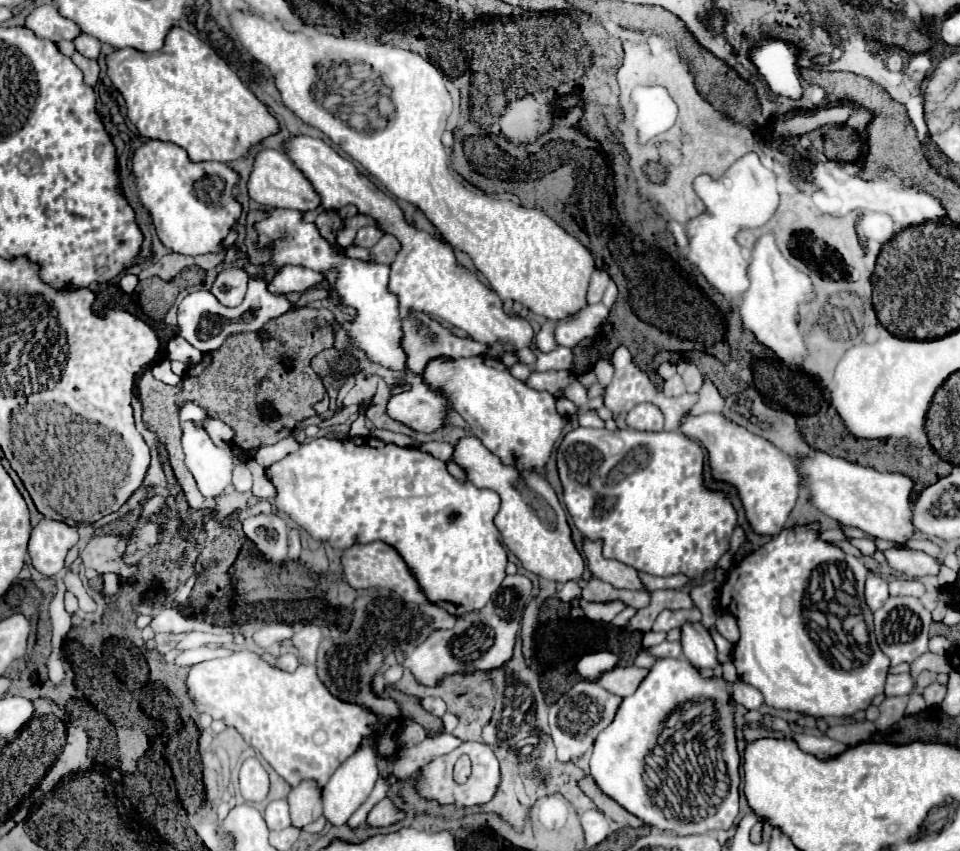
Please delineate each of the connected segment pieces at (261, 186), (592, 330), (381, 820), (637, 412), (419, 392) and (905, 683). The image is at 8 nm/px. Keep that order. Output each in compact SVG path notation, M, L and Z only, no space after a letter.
M260 149L256 153L252 173L248 177L248 195L250 199L268 207L286 207L298 211L314 211L318 207L318 195L314 195L310 181L286 159L286 155L274 149Z
M602 303L586 307L576 315L576 319L570 319L562 323L562 327L558 327L558 343L570 349L582 345L586 339L592 339L602 329L604 321L608 319L608 313L610 309Z
M382 799L372 811L370 811L370 815L368 815L368 823L370 825L382 825L382 827L386 827L386 825L392 825L392 823L396 823L398 819L402 819L402 813L398 813L398 809L396 809L396 805L390 801L390 799Z
M640 403L626 415L626 425L636 431L662 431L664 415L654 403Z
M410 371L410 375L404 375L404 381L410 381L412 389L390 397L390 417L416 431L432 433L444 423L444 407L448 407L446 399L442 399L442 395L430 395L414 371Z
M902 673L902 675L888 675L886 679L886 697L896 697L896 695L908 695L912 691L914 683L910 673Z

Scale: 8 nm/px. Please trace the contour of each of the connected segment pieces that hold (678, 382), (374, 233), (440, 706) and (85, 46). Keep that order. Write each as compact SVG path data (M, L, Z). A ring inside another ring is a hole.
M674 375L672 379L668 379L668 381L664 383L664 393L666 393L668 397L678 397L678 395L682 395L682 393L684 393L684 383L682 383L682 379L680 379L678 375Z
M366 225L362 229L358 229L358 235L356 235L356 245L364 247L364 249L370 249L378 243L378 239L384 235L384 231L378 227L378 225Z
M424 697L424 699L420 699L420 703L422 703L422 707L424 707L428 713L432 713L432 715L436 715L436 717L442 717L442 715L446 713L446 705L442 703L442 699Z
M80 33L72 43L74 43L76 51L78 51L78 53L82 53L84 57L96 59L96 57L100 55L100 43L98 43L98 39L94 39L94 37L90 37L90 35Z

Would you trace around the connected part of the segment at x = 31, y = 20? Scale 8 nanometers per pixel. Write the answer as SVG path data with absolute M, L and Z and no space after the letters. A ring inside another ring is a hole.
M40 5L32 9L24 21L24 27L30 29L36 37L42 37L54 43L62 39L72 41L74 35L80 33L78 27L70 23L70 19L62 19L62 15L58 15L58 9L54 5Z

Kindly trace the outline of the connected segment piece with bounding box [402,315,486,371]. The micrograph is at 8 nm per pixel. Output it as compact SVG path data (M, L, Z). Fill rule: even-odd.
M410 315L403 320L402 329L406 335L406 351L410 351L410 367L422 371L422 363L434 355L484 355L486 347L474 339L454 337L448 329L440 327L428 315Z

